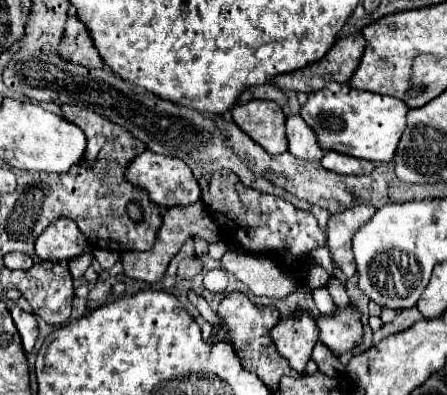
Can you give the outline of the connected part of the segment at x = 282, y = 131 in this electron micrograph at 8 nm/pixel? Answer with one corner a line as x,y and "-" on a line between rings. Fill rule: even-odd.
248,101
232,109
234,123
250,135
266,153
284,153
286,145
286,115
274,101

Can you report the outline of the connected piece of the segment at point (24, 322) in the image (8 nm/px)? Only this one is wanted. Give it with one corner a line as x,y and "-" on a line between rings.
12,307
10,313
12,313
14,325
16,325
16,329
18,329
20,337
22,337
24,351
30,353
32,347
34,347
34,343
36,343
36,339
38,339
38,323
36,323
36,317
30,315
30,313
26,313
20,307

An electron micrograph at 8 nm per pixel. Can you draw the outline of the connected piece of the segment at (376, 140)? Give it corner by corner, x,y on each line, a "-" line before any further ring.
330,81
322,91
310,93
308,103
300,109
300,117
316,131
320,145
358,159
388,163
406,129
408,105
396,97
358,91
350,85

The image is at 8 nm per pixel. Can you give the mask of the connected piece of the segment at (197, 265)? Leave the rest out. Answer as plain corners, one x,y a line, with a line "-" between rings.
194,257
182,259
182,263
180,263
180,267
178,267
178,277
180,277
180,279
192,279
192,277
198,275
200,271
202,271
200,259
194,259

